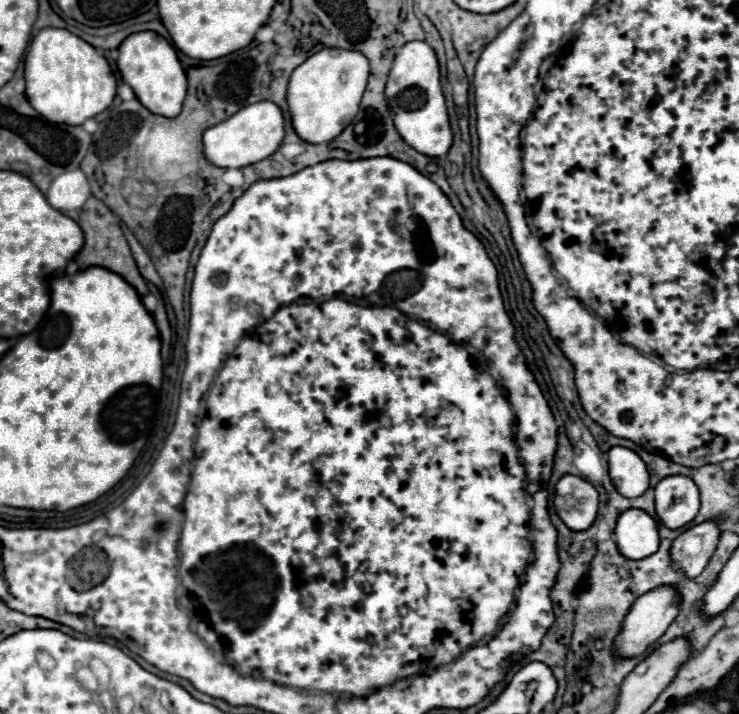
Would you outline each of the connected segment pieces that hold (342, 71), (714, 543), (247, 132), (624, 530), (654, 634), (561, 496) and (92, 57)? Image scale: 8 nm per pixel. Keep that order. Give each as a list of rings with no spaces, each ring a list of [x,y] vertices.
[[[322,48],[302,62],[290,76],[288,106],[292,112],[292,126],[306,142],[320,144],[336,138],[356,116],[358,104],[366,90],[370,76],[370,62],[358,50]]]
[[[706,520],[702,524],[688,528],[672,544],[670,554],[674,564],[686,576],[696,578],[706,568],[712,554],[716,552],[720,536],[722,536],[720,520]]]
[[[256,102],[204,132],[204,156],[220,168],[244,168],[272,156],[284,140],[284,116],[274,102]]]
[[[626,510],[620,514],[614,538],[620,554],[630,560],[642,560],[658,552],[660,534],[656,520],[644,510]]]
[[[666,584],[666,586],[658,586],[658,588],[642,594],[634,602],[630,614],[624,618],[624,630],[616,638],[616,656],[618,658],[640,656],[674,622],[674,618],[680,614],[680,604],[682,604],[682,598],[680,598],[680,592],[676,590],[676,586]]]
[[[564,476],[556,484],[554,508],[570,530],[586,530],[598,514],[598,490],[580,476]]]
[[[44,28],[32,38],[24,58],[24,78],[30,106],[54,124],[80,126],[104,112],[116,96],[116,78],[104,56],[62,28]]]

